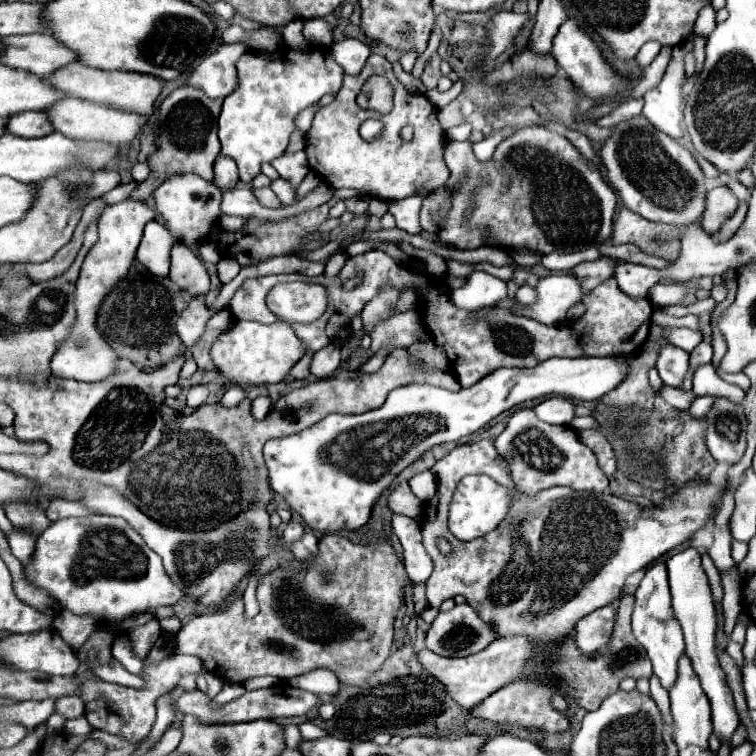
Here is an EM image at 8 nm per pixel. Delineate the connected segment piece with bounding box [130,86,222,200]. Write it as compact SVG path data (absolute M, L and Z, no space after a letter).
M182 86L162 100L154 120L156 150L148 156L148 166L152 172L130 194L132 198L146 200L172 172L196 172L204 180L212 180L212 164L220 154L220 142L216 136L216 118L220 114L220 106L222 100L210 100L202 90L192 86Z

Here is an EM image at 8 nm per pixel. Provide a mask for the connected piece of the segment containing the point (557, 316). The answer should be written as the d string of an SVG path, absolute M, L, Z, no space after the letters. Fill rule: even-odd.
M556 272L546 278L540 278L538 286L538 300L536 304L528 306L526 314L542 324L554 326L562 324L566 318L566 312L582 302L582 286L578 284L578 278L572 272Z

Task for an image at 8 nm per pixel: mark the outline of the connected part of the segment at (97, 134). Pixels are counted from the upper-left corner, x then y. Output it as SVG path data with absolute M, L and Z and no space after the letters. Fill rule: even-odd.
M80 98L58 100L58 104L54 104L54 108L46 108L42 112L46 112L46 116L50 120L50 126L56 132L62 132L64 136L70 136L74 140L104 140L108 144L130 142L142 130L142 124L146 120L140 114L114 110L114 108L108 108L104 104L94 104L94 102L80 100Z

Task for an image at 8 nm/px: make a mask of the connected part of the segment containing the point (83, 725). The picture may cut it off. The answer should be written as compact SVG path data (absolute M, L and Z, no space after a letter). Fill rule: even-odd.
M82 715L78 718L67 720L64 724L63 731L66 732L66 734L86 735L92 731L92 727L85 716Z

